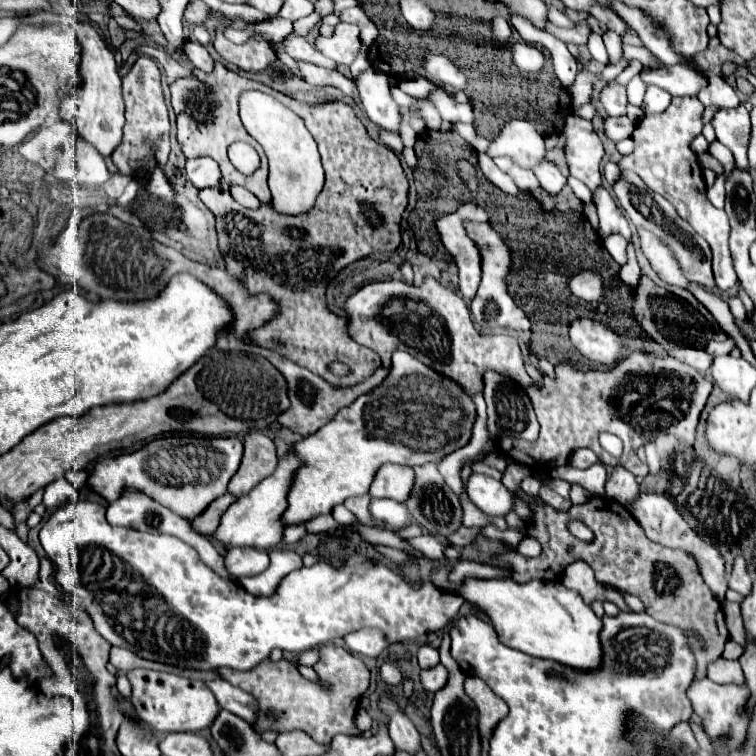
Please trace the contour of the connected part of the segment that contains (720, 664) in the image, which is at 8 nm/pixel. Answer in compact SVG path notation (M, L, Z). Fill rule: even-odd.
M719 658L711 662L707 668L707 676L713 682L721 682L721 684L743 684L745 682L741 664L737 660L727 660L727 658Z

